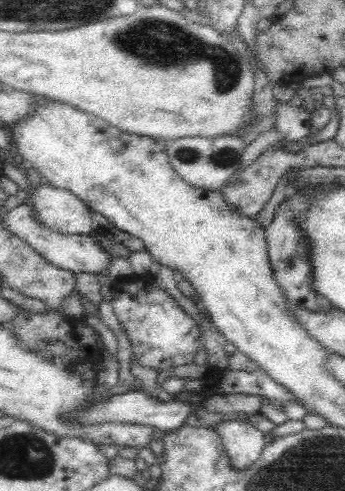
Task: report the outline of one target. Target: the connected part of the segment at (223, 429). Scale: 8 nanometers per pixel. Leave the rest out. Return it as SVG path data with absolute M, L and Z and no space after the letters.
M222 421L215 431L220 435L224 449L228 453L230 465L238 471L253 465L269 441L266 434L248 421Z

